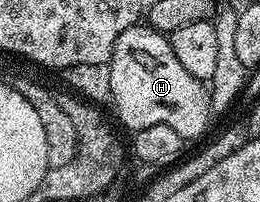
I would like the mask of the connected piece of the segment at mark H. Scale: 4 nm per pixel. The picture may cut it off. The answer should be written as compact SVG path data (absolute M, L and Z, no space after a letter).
M138 24L127 28L119 40L115 40L115 48L111 60L107 63L111 72L112 109L117 110L117 118L129 129L136 132L143 128L151 128L151 124L167 124L167 128L175 128L179 136L186 140L206 137L205 129L209 126L211 109L209 104L209 90L202 79L191 76L171 48L169 38L161 32L154 30L148 24Z

